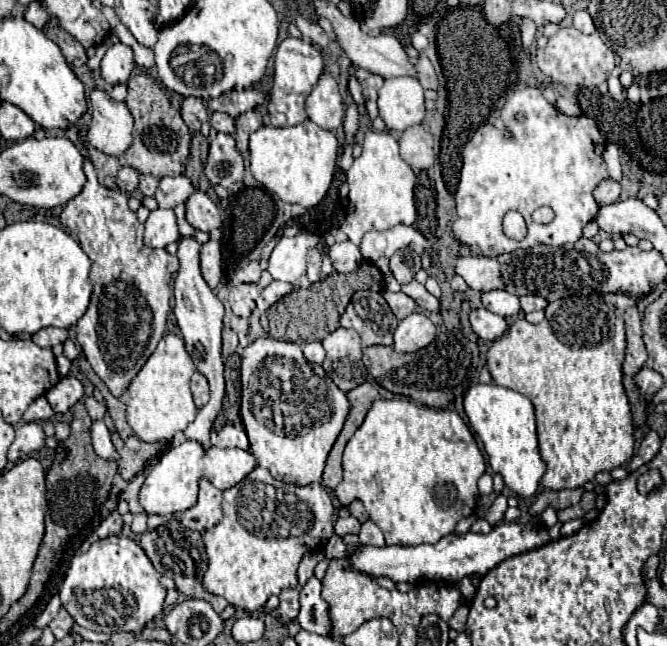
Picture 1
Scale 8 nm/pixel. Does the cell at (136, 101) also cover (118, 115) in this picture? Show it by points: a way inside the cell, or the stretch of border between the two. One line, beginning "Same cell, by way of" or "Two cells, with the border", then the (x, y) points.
Two cells, with the border (86, 144), (108, 156), (121, 156), (128, 150), (133, 140), (134, 117), (130, 114), (130, 110), (128, 110), (125, 103)

